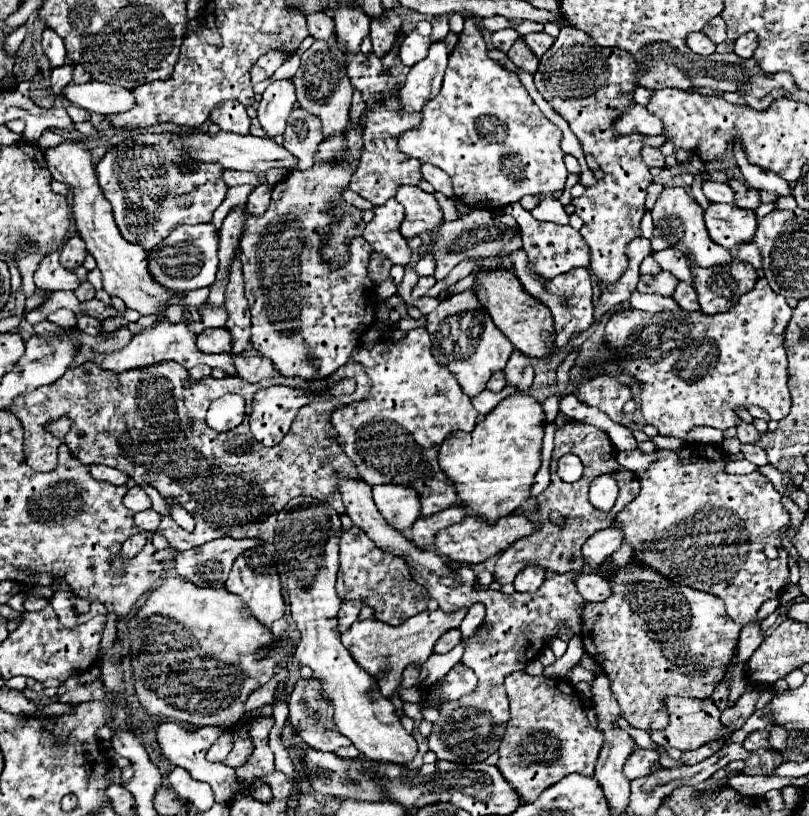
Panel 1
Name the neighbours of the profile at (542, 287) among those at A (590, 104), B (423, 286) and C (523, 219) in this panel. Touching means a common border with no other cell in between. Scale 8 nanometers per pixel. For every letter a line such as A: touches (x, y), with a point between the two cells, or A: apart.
A: touches (591, 274)
B: apart
C: touches (541, 274)

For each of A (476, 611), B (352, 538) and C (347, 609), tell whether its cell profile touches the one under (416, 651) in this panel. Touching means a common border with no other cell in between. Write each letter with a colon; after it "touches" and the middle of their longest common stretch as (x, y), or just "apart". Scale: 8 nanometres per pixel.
A: touches (462, 619)
B: touches (402, 623)
C: touches (351, 624)

